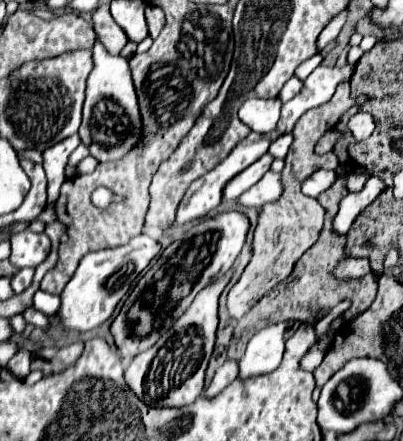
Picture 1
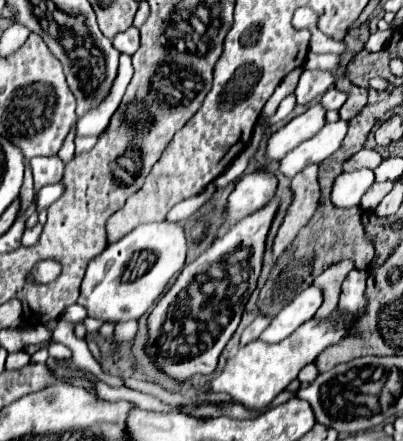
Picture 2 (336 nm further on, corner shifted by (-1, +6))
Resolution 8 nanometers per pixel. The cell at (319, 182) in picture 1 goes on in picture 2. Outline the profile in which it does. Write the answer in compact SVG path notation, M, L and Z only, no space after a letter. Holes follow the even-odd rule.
M368 168L354 170L354 172L342 172L336 176L332 184L332 204L342 206L342 208L356 208L360 206L362 196L374 182L374 172Z

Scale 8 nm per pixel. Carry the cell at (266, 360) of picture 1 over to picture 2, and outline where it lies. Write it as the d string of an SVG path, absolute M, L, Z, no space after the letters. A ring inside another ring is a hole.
M308 286L282 312L278 312L278 316L272 318L270 326L260 334L260 340L264 340L266 344L276 344L288 338L300 324L304 324L314 316L320 304L322 304L322 292L316 286Z

